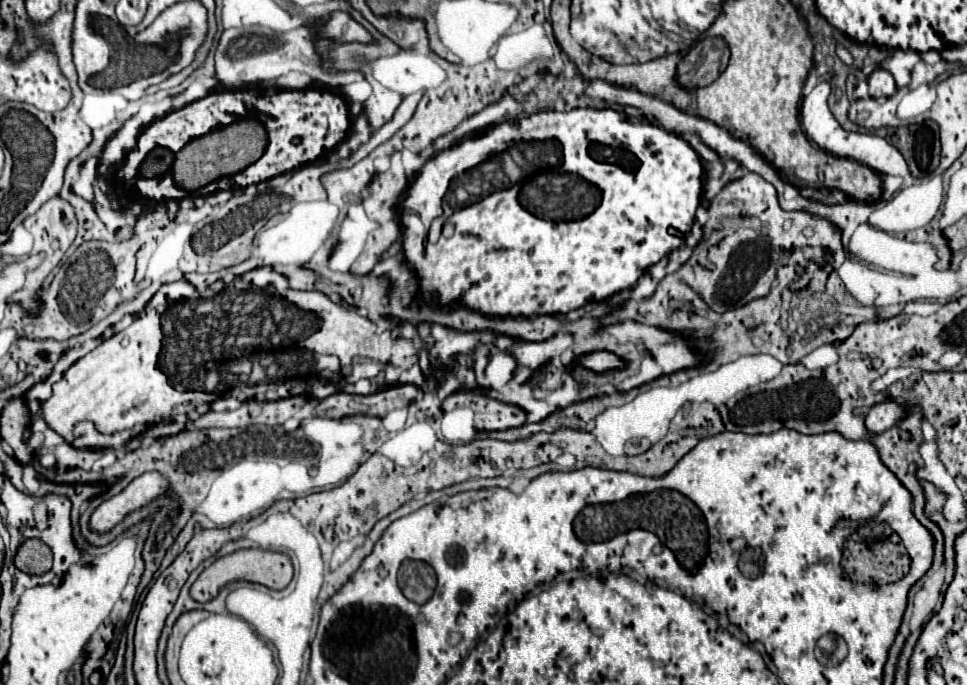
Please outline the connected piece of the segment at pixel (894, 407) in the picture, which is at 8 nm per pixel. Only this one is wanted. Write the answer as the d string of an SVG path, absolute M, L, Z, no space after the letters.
M889 399L885 403L871 407L865 415L865 427L870 433L879 435L887 431L889 427L893 427L903 415L905 415L905 411L893 399Z

